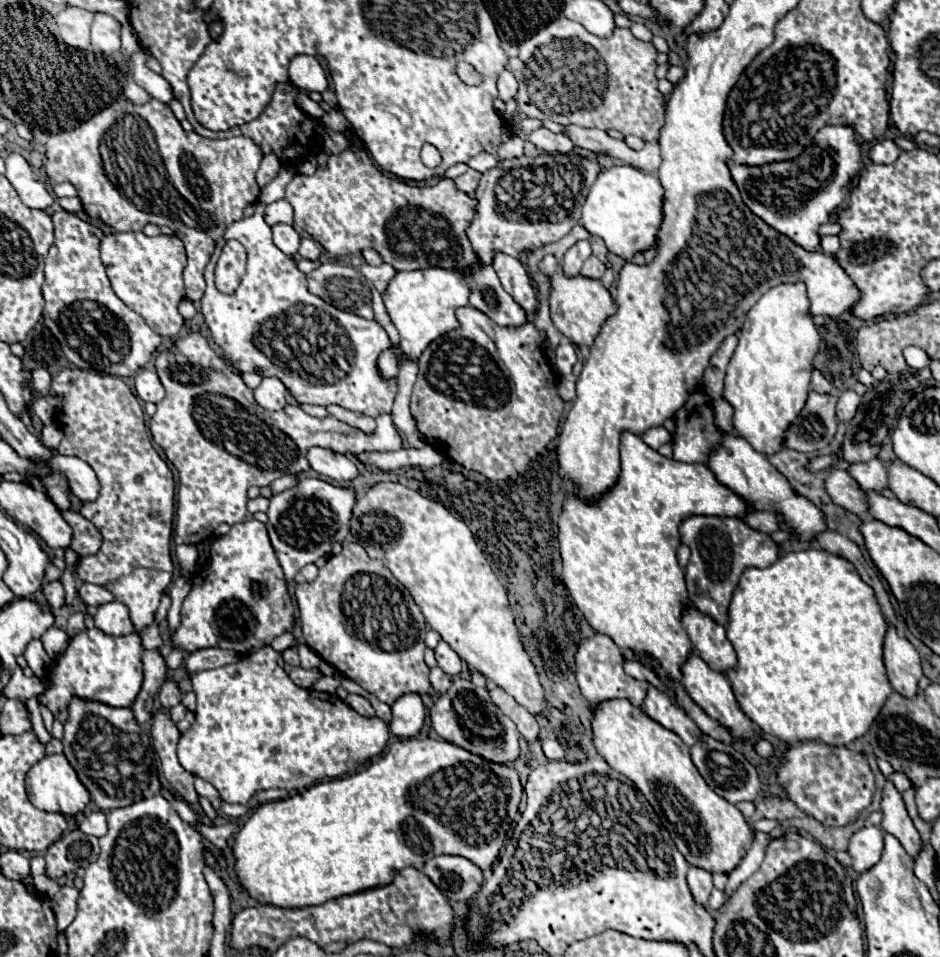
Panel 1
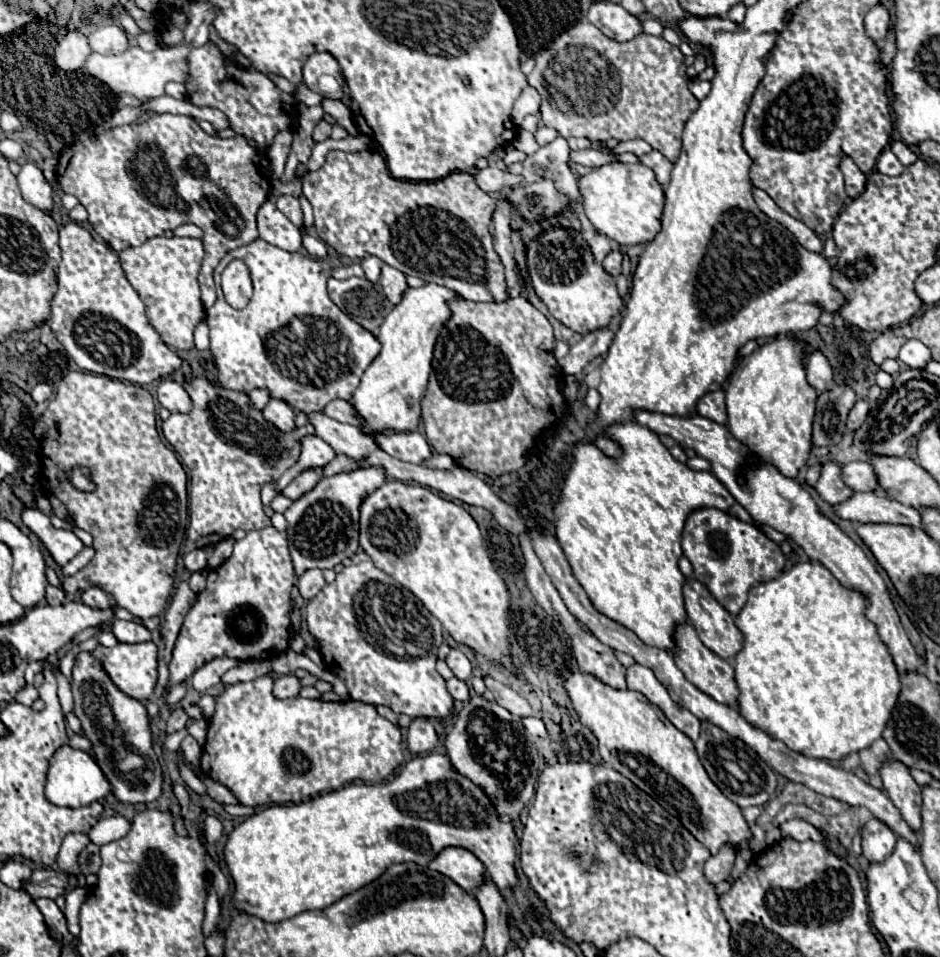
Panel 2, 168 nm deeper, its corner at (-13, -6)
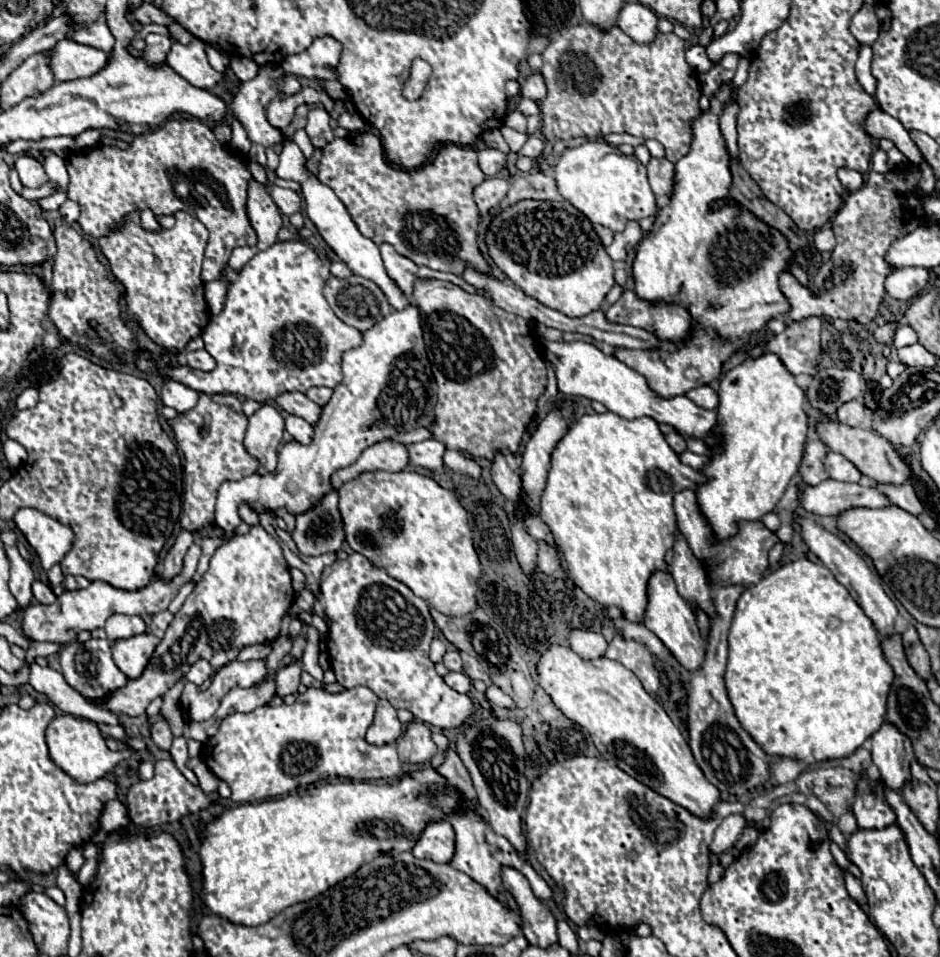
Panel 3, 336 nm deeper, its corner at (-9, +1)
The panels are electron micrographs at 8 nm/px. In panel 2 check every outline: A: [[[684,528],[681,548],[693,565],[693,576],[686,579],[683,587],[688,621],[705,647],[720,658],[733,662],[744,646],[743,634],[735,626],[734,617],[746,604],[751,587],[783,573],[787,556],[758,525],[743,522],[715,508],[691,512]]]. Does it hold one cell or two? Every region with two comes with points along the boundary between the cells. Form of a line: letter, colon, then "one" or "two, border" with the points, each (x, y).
A: two, border (691, 577), (694, 577), (733, 617)

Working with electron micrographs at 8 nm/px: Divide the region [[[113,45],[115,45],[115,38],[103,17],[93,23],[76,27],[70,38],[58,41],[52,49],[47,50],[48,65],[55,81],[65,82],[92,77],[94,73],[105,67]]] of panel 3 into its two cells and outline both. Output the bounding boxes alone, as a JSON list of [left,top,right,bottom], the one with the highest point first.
[[70,17,115,52],[47,38,110,82]]

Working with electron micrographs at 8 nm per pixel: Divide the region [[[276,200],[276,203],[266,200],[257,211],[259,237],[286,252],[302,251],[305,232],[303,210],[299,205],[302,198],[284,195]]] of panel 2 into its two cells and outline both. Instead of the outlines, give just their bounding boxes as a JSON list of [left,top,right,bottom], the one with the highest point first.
[[276,196,305,232],[256,199,303,252]]

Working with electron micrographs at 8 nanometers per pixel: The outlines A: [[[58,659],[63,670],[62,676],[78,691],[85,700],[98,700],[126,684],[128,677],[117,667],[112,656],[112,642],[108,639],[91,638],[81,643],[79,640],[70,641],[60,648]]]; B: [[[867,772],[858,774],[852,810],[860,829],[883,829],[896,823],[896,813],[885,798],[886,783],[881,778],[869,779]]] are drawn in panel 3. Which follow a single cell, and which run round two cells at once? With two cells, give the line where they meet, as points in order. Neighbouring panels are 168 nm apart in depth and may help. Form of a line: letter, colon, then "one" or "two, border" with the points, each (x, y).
A: one
B: one

